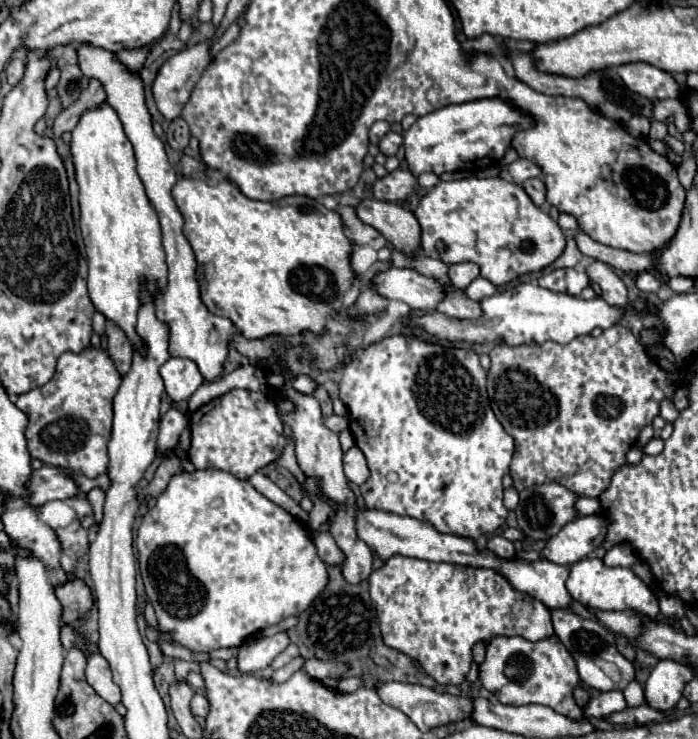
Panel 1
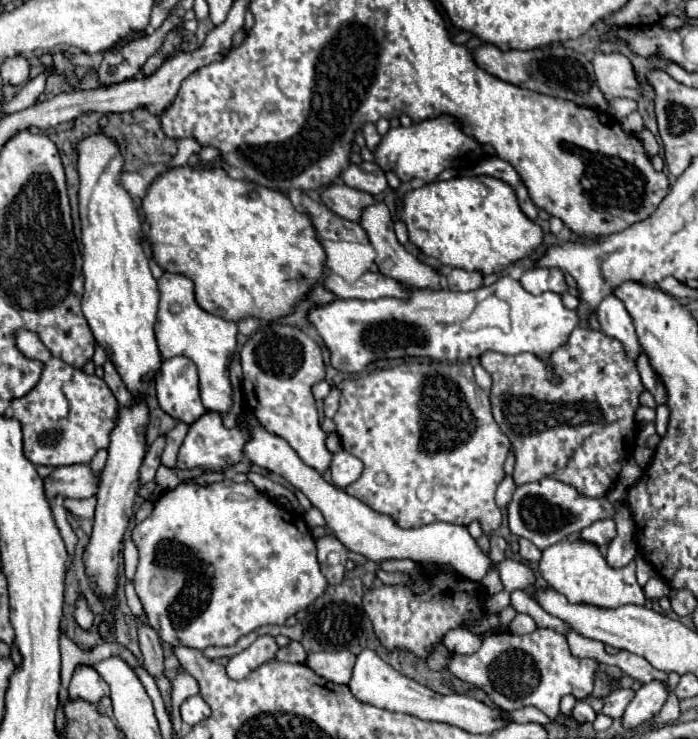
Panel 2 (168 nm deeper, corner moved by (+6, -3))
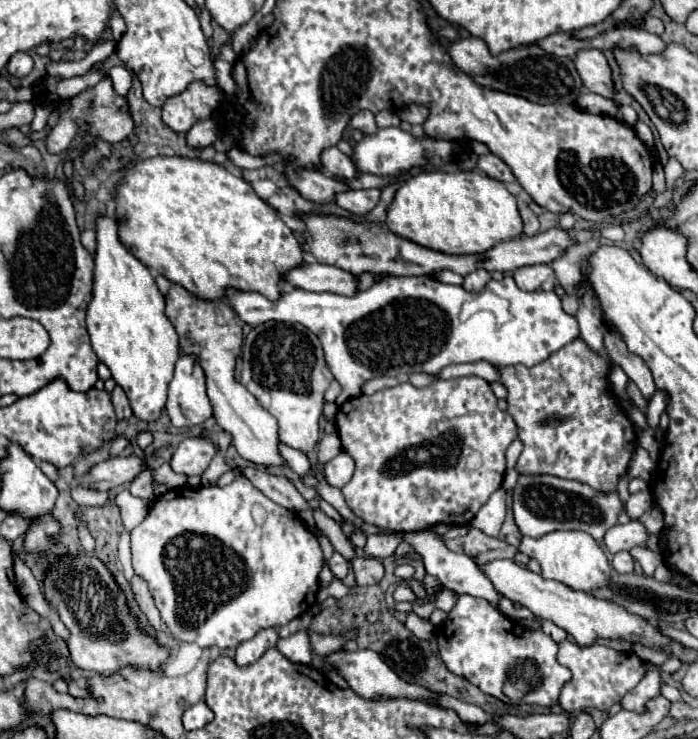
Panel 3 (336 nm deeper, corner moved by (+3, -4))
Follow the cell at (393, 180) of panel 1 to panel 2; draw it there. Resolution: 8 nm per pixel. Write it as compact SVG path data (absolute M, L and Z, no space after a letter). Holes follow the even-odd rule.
M360 162L360 164L350 164L340 178L344 180L346 186L352 186L356 190L364 190L372 196L378 196L382 190L388 188L388 182L384 178L384 172L374 164L374 162Z

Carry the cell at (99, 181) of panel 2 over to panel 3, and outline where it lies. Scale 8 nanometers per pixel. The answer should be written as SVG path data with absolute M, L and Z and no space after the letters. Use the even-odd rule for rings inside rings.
M97 215L95 219L95 269L93 295L87 305L87 331L97 357L109 367L123 387L133 413L143 421L155 421L165 407L167 385L179 359L179 343L173 325L165 317L165 299L149 269L119 241L119 219Z

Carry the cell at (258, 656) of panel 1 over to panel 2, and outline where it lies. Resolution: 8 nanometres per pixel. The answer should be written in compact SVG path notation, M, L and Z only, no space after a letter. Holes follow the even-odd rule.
M258 636L254 640L254 644L250 644L244 652L236 654L230 658L230 662L226 664L226 672L232 680L242 680L246 678L252 670L256 670L260 664L272 660L276 656L276 640L272 636Z

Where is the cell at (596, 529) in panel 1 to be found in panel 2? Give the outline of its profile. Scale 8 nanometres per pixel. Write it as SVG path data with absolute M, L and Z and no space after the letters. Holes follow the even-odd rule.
M612 518L608 520L598 520L596 524L590 524L588 528L584 528L580 532L580 538L582 540L588 540L588 542L594 542L596 546L606 546L614 540L616 536L616 524Z

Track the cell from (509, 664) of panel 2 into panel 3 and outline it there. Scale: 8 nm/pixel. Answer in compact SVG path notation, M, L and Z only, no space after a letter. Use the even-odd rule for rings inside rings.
M459 595L447 621L437 629L439 653L447 669L507 705L553 707L571 671L557 661L559 645L541 629L525 629L491 609L483 599Z

